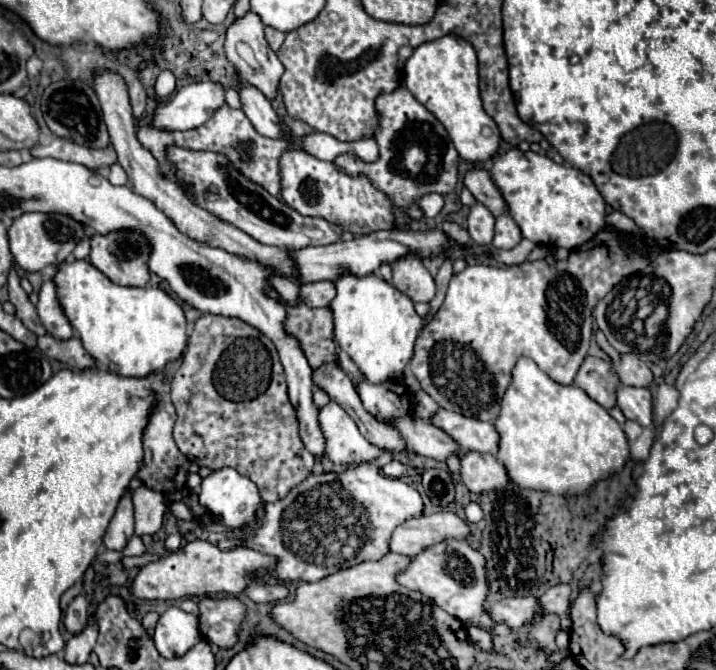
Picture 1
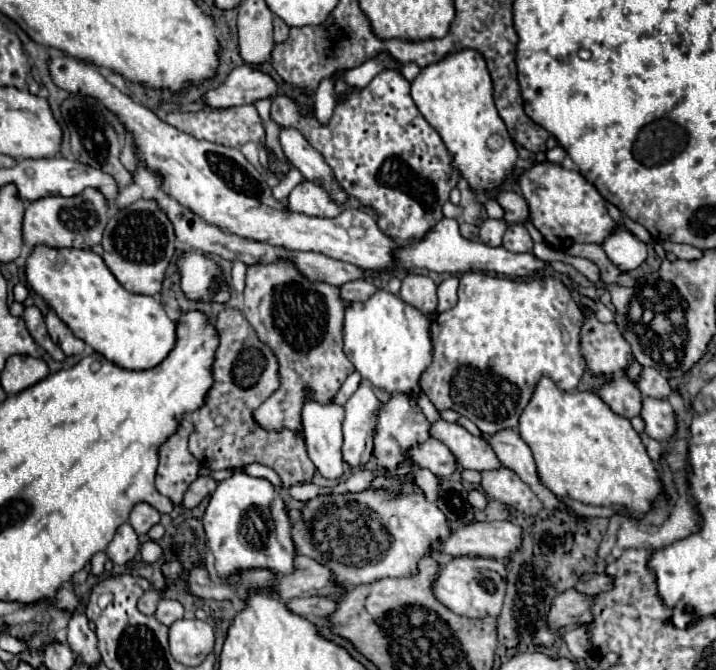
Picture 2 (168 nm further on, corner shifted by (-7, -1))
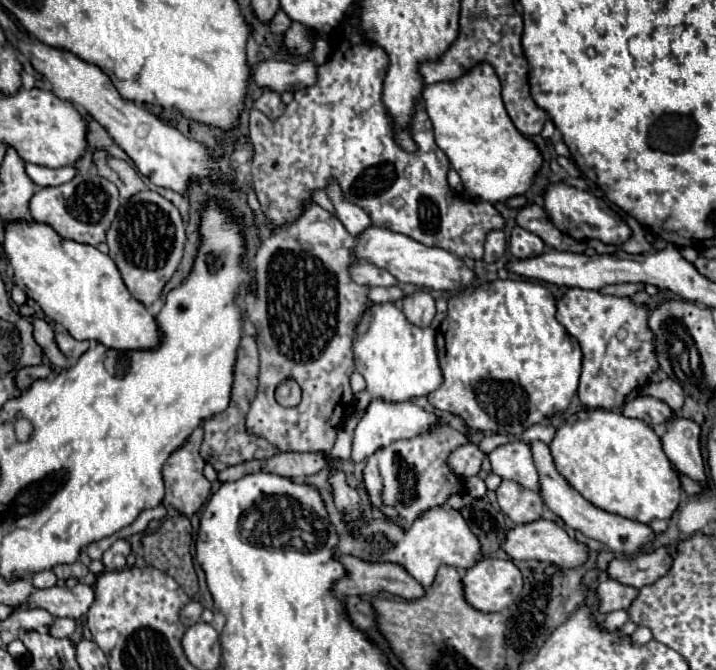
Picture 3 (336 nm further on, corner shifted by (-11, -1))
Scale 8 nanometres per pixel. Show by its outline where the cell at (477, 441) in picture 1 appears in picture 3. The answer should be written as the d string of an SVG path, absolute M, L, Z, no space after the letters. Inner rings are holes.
M533 441L531 445L531 455L533 455L533 463L537 467L537 473L539 473L539 495L543 499L543 503L557 515L565 521L567 527L575 529L575 531L581 531L585 537L591 537L591 539L597 539L601 541L603 545L607 545L611 551L623 551L631 557L637 555L637 549L651 541L653 539L653 531L639 523L639 521L631 521L631 519L625 519L621 515L613 515L613 513L607 513L599 507L595 507L593 503L589 503L587 499L583 499L555 469L555 463L553 463L553 457L549 453L549 447L543 443L543 441Z

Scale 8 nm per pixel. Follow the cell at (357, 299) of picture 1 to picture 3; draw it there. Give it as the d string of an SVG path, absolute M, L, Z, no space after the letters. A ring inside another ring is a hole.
M383 303L383 305L371 305L365 313L363 327L357 329L357 337L353 339L353 353L355 353L355 367L357 371L365 377L365 391L355 395L355 409L363 411L371 397L383 397L387 401L409 401L415 397L425 397L431 391L435 391L443 377L437 361L437 347L435 347L435 329L431 327L417 327L407 321L401 309L397 309L393 303Z

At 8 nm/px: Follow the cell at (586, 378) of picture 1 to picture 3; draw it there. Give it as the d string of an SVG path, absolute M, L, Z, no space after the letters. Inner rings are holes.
M649 395L629 397L623 405L623 415L625 417L641 419L647 425L663 425L663 421L667 421L667 417L671 417L671 413L673 411L667 405L663 405L663 401L653 399Z

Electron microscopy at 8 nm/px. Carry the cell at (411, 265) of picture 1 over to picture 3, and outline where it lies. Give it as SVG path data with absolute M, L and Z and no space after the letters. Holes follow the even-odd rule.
M415 291L403 299L403 313L405 317L419 327L429 327L437 309L435 299L427 291Z

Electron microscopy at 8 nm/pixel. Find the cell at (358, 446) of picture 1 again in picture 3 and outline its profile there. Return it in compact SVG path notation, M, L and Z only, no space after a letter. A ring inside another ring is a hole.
M373 399L369 403L369 407L365 409L363 417L359 419L355 431L353 431L353 451L351 451L351 459L355 463L361 463L369 455L373 455L377 449L387 447L391 441L409 439L409 437L417 437L417 435L425 433L433 423L437 423L435 415L423 411L413 401L393 403L393 401L385 401L385 399Z

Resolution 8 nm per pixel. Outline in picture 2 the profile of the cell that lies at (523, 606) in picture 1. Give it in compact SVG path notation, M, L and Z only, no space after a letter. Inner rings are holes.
M569 589L565 593L559 593L553 599L553 607L549 611L549 625L553 627L565 627L565 625L585 625L591 623L591 595L579 593L577 589Z

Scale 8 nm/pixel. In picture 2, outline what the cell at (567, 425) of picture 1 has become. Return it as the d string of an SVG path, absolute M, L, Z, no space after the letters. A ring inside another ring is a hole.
M543 377L535 387L529 405L521 413L517 431L533 451L537 473L543 485L559 497L569 497L587 505L621 505L631 513L645 515L663 491L659 471L655 463L649 459L639 433L631 427L629 419L613 413L595 393L563 393L555 387L555 383L549 377Z

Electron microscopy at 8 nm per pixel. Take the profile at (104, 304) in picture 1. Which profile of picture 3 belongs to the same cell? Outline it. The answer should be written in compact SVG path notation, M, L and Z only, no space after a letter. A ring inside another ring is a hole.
M25 221L5 223L3 247L7 253L9 265L13 267L15 283L27 293L27 297L35 299L41 305L41 309L51 321L61 323L75 339L81 339L81 341L95 339L97 343L103 343L105 347L117 349L117 351L147 351L159 345L161 331L155 317L149 313L149 309L141 301L131 297L113 259L101 253L97 247L61 239L49 225L25 223Z

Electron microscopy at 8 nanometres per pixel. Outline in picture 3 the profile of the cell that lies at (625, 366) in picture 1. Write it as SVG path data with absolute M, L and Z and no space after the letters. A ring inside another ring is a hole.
M665 379L665 381L659 381L659 383L647 383L643 389L641 389L641 395L651 395L663 403L667 403L675 413L679 413L681 405L683 405L683 389L671 381L671 379Z

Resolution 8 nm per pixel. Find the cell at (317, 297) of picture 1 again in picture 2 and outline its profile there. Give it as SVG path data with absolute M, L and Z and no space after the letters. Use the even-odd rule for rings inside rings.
M361 279L361 281L351 281L351 283L345 283L341 287L341 297L349 303L353 301L367 301L367 297L371 297L371 293L375 293L375 285L373 281L369 279Z

